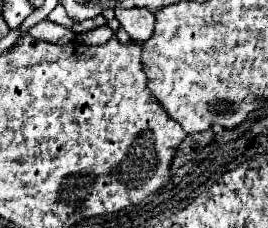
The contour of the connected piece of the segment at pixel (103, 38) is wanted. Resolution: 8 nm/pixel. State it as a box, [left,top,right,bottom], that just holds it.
[79,25,113,45]

